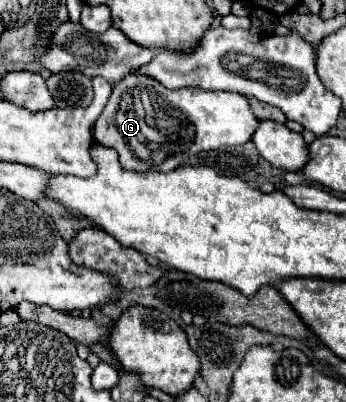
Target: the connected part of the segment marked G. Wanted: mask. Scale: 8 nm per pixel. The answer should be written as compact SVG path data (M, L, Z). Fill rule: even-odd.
M130 71L112 89L112 95L94 123L94 139L100 145L114 147L120 155L120 163L126 169L136 171L172 171L180 167L188 155L200 151L218 149L224 145L242 145L250 141L258 121L250 111L244 95L228 91L206 91L206 89L164 89L156 79Z

